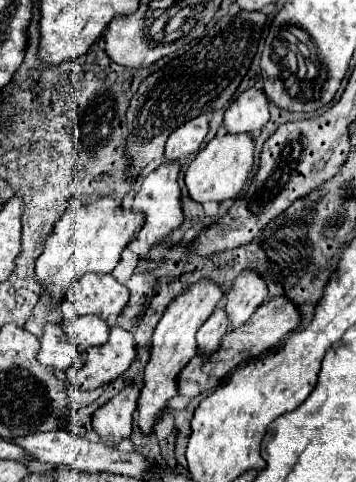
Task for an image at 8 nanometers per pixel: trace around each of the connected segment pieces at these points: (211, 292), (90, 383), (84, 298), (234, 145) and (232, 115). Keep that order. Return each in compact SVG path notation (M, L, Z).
M196 282L188 290L188 294L180 294L174 302L170 302L166 314L158 322L152 336L152 348L150 348L152 356L144 370L144 386L140 390L138 408L136 408L136 424L144 436L154 432L160 414L168 408L168 400L178 394L178 374L196 356L196 332L216 310L222 296L224 292L212 282Z
M112 328L110 338L102 346L94 346L86 352L84 366L68 372L70 380L80 390L100 388L100 382L112 382L124 374L136 360L134 336L124 328Z
M86 274L70 286L66 296L80 316L98 316L108 320L120 316L128 304L130 290L112 274Z
M224 134L222 138L214 136L192 160L192 164L186 170L184 182L188 188L188 194L204 204L208 200L224 202L228 198L236 198L240 190L244 188L250 172L254 168L254 138L252 134Z
M248 88L244 90L224 112L224 122L228 132L254 132L268 122L270 100L264 90Z

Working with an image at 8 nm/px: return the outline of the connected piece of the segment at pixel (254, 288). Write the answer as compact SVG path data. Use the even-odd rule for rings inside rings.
M246 270L246 274L240 274L234 282L234 290L226 298L226 314L230 320L230 328L240 328L248 322L248 318L254 314L254 310L264 302L268 296L266 284L254 270Z

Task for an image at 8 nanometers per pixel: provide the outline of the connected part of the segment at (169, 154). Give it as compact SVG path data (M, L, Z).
M198 116L180 126L178 130L174 130L174 134L170 134L170 138L166 140L166 162L186 160L194 152L198 152L206 132L208 132L206 116Z

